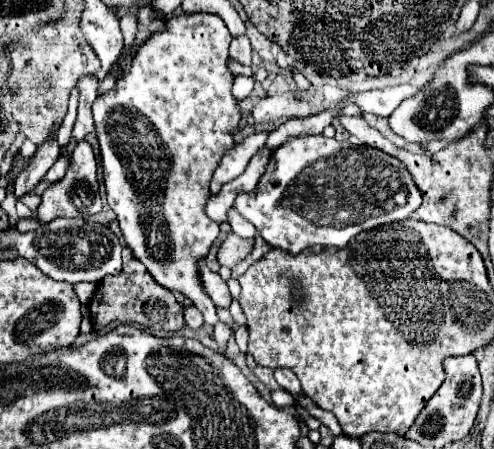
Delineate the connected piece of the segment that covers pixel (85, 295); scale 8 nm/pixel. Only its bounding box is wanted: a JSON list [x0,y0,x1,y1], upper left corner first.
[74,282,96,304]

